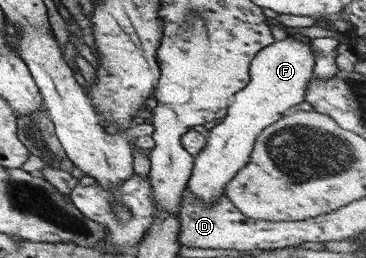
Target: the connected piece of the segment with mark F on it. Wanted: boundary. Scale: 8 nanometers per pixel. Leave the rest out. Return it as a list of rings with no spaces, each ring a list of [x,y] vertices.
[[[282,35],[281,39],[275,39],[273,44],[258,52],[250,61],[246,86],[234,93],[222,121],[208,130],[206,144],[193,157],[186,190],[204,203],[216,201],[225,184],[248,163],[248,155],[260,131],[284,116],[288,108],[304,100],[312,68],[314,57],[310,48],[291,35]]]

